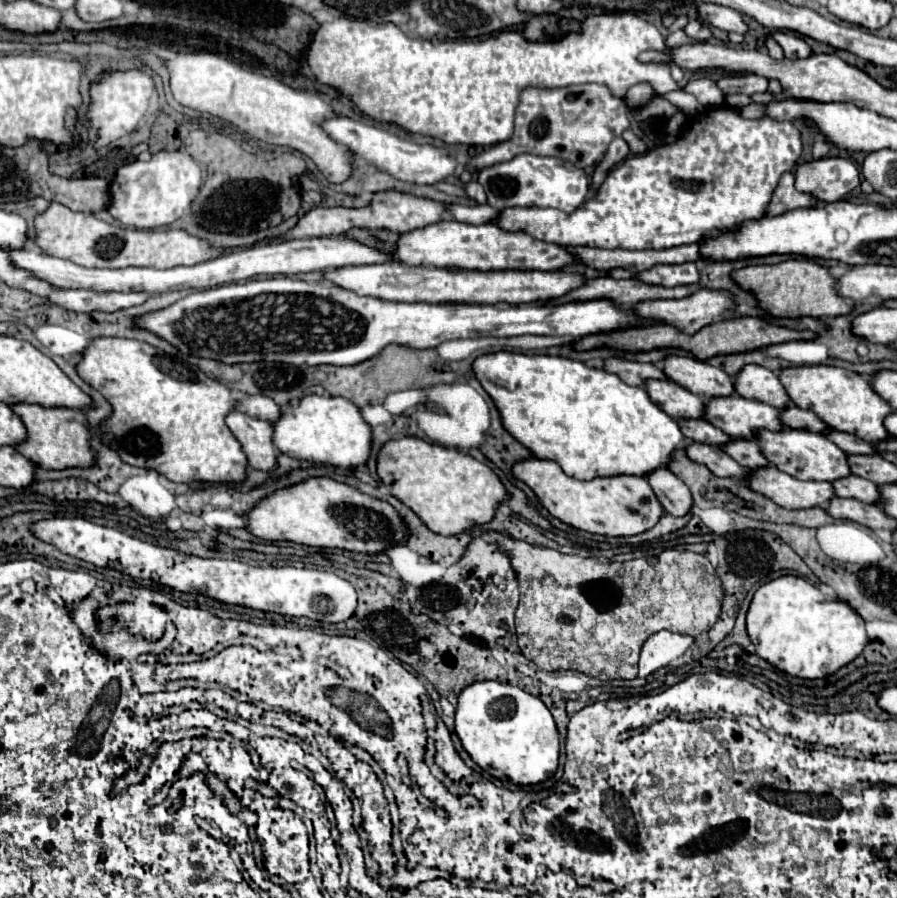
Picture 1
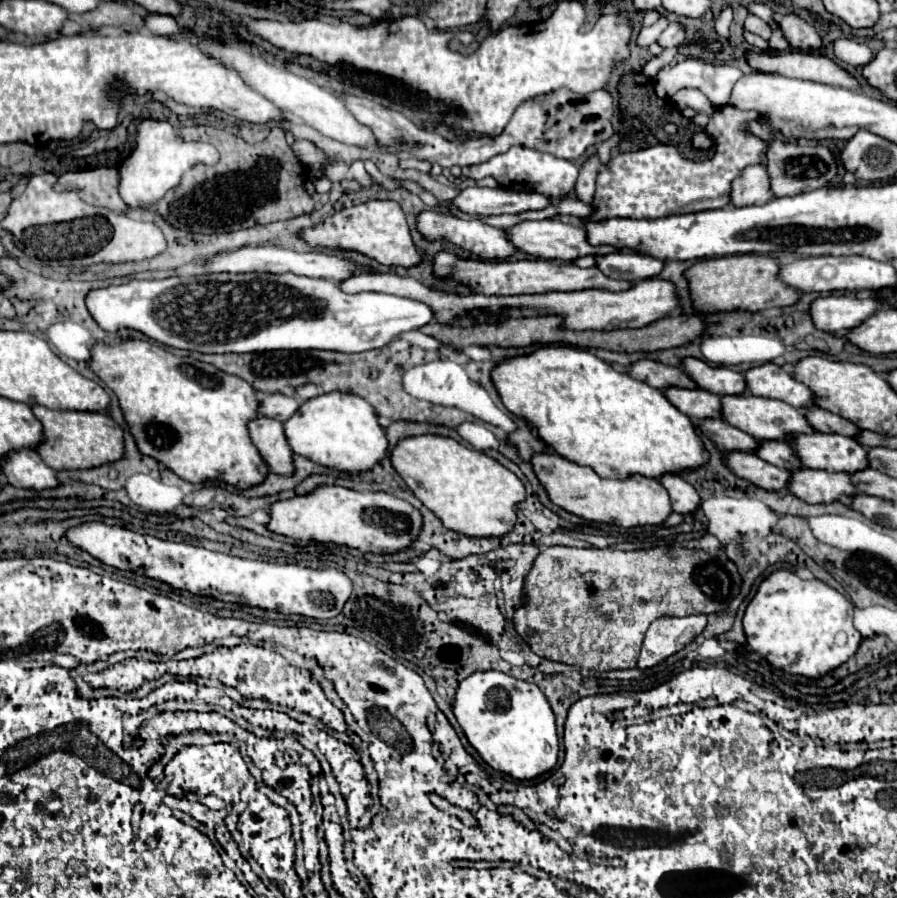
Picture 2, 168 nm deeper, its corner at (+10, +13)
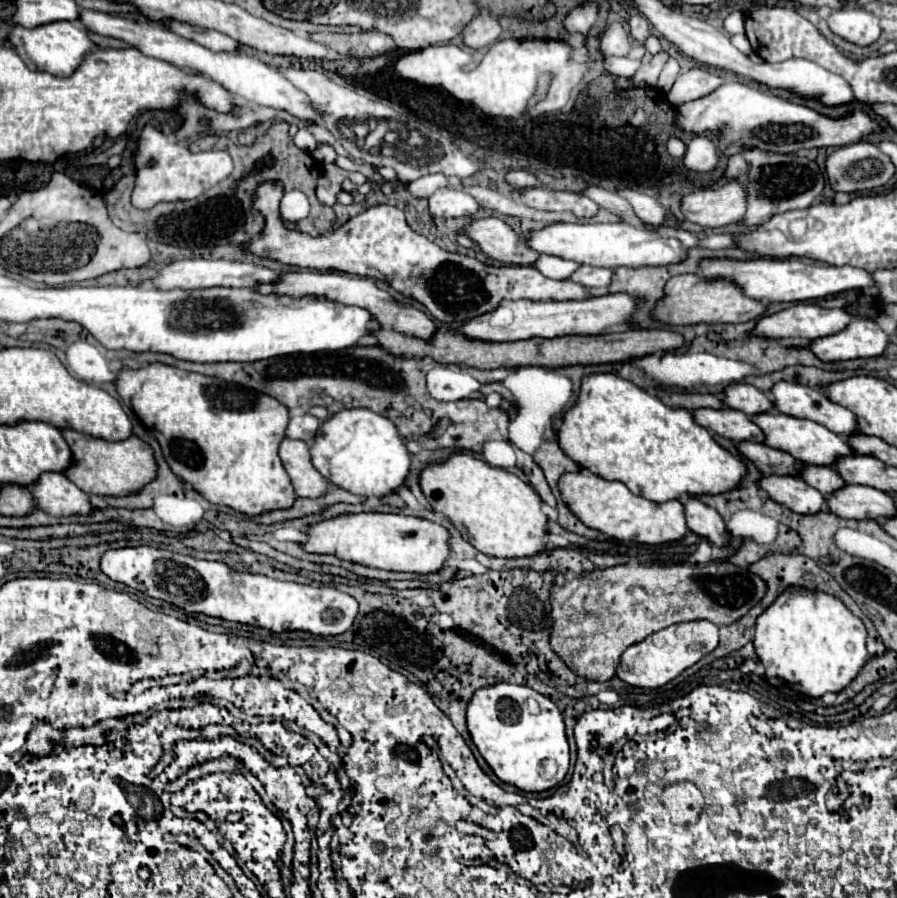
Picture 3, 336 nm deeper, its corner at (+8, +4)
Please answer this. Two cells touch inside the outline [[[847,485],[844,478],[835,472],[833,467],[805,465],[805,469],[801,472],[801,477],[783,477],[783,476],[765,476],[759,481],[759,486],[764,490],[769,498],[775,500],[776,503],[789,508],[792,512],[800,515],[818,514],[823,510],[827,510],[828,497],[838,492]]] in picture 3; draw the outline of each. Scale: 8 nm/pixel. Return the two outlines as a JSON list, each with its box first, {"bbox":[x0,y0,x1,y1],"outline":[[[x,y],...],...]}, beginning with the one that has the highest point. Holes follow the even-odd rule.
[{"bbox":[801,464,847,496],"outline":[[[811,464],[805,465],[805,469],[801,472],[801,479],[827,496],[831,496],[847,485],[844,478],[838,472],[835,472],[833,467]]]},{"bbox":[759,475,828,514],"outline":[[[763,475],[759,486],[769,498],[796,514],[818,514],[828,507],[827,495],[806,484],[801,477]]]}]

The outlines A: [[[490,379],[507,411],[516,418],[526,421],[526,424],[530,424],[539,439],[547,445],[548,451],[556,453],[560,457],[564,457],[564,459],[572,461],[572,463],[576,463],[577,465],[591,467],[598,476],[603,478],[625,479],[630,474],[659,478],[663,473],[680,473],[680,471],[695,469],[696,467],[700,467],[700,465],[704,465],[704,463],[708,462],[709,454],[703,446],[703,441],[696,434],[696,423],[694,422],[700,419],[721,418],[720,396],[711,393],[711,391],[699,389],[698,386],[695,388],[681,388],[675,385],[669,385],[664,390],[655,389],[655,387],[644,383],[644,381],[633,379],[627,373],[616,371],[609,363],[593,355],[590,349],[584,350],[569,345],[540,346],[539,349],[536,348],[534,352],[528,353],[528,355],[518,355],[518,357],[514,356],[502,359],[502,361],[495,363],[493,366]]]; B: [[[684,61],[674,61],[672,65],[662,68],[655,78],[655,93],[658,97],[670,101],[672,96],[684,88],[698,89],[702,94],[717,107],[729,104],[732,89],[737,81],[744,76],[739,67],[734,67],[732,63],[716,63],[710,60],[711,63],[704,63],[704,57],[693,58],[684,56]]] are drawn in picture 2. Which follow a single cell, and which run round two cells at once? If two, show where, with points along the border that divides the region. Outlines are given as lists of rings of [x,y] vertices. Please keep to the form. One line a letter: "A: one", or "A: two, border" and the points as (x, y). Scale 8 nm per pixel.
A: two, border (663, 390), (663, 394), (681, 412), (694, 421)
B: one

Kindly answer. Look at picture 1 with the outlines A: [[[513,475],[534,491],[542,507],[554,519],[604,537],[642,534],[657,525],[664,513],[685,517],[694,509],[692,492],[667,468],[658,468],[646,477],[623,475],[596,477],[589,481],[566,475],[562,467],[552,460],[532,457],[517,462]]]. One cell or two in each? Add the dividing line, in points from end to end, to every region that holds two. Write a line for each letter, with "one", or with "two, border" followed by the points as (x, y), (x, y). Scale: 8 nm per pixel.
A: two, border (645, 477), (655, 495), (665, 512)

